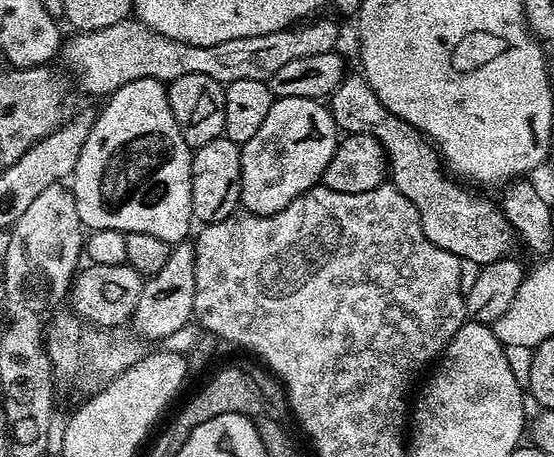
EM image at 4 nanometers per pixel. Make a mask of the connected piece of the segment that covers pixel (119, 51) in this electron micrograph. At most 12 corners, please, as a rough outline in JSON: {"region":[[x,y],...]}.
{"region":[[136,18],[78,32],[60,49],[84,91],[208,74],[268,82],[339,47],[318,19],[192,46]]}

